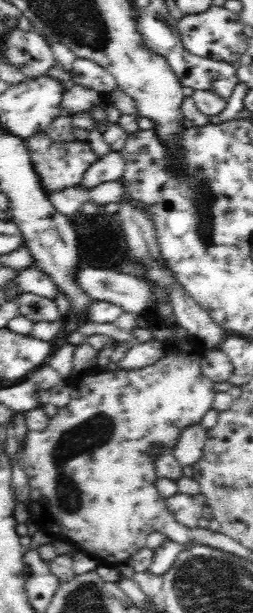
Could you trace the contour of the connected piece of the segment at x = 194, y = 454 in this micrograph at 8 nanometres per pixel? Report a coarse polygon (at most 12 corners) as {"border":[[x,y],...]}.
{"border":[[183,428],[172,449],[177,463],[193,466],[203,455],[207,430]]}

